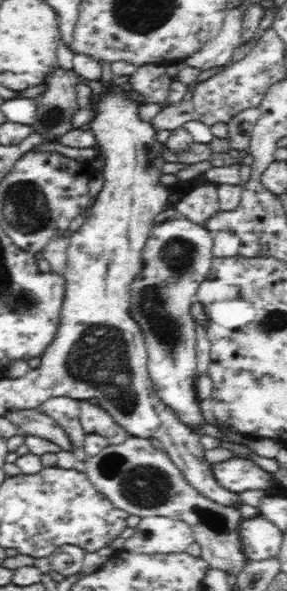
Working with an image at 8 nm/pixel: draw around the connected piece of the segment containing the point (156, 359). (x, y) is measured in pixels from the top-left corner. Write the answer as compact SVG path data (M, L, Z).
M167 219L157 223L147 238L146 246L142 249L143 267L141 273L131 283L130 316L140 325L146 338L148 353L148 372L153 382L155 393L161 401L187 424L191 430L207 425L200 410L200 400L196 394L196 333L197 323L191 315L191 304L196 301L199 285L210 274L214 255L213 236L210 231L190 219Z

